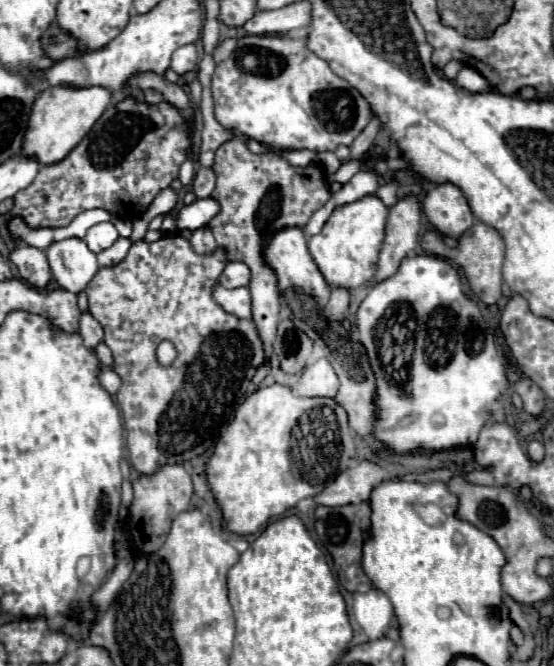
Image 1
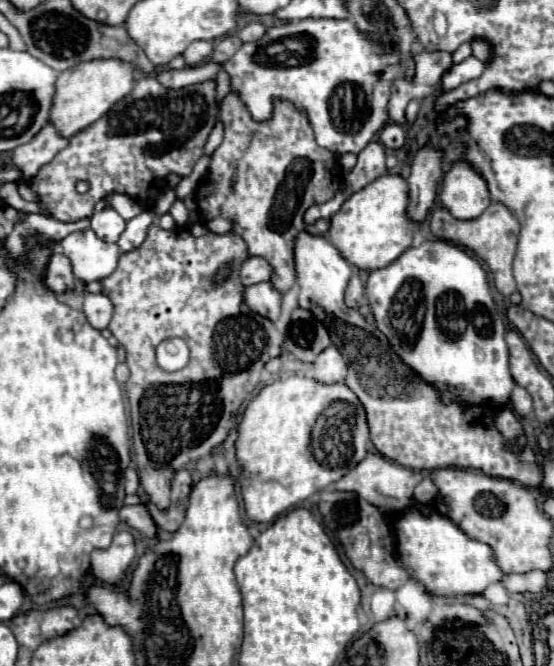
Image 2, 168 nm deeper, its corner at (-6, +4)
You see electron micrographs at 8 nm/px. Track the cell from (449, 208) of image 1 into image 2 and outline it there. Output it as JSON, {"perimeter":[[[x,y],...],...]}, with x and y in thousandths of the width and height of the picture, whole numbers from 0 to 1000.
{"perimeter":[[[825,242],[800,266],[800,287],[792,296],[796,308],[825,329],[857,329],[886,308],[879,272],[843,242]]]}

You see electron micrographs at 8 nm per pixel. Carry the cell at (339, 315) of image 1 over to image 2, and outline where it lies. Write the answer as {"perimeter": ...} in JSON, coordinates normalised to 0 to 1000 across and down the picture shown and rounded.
{"perimeter":[[[637,413],[630,428],[626,428],[626,440],[623,440],[623,455],[630,461],[648,461],[652,455],[659,455],[659,440],[655,440],[655,422],[648,413]]]}

